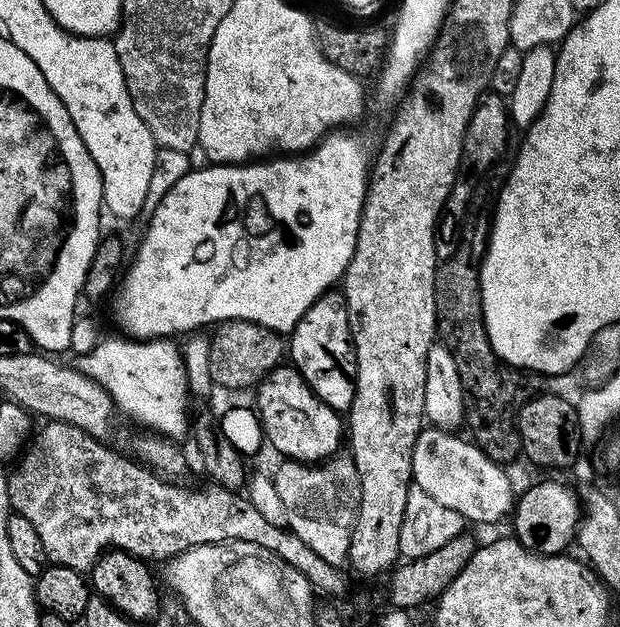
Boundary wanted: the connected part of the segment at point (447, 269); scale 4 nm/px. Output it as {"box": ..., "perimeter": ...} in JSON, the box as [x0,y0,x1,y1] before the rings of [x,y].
{"box":[435,243,564,463],"perimeter":[[[461,243],[457,251],[448,261],[442,262],[435,271],[435,328],[441,344],[451,352],[453,361],[457,365],[457,374],[463,385],[466,396],[466,424],[471,424],[470,436],[489,459],[498,463],[508,463],[516,456],[520,456],[523,444],[519,438],[518,419],[519,413],[534,397],[544,393],[558,394],[563,385],[564,378],[559,375],[532,375],[527,371],[515,369],[507,373],[507,364],[491,350],[489,335],[483,318],[483,300],[481,299],[481,287],[479,286],[479,267],[483,259],[485,249],[480,245],[467,245]]]}

